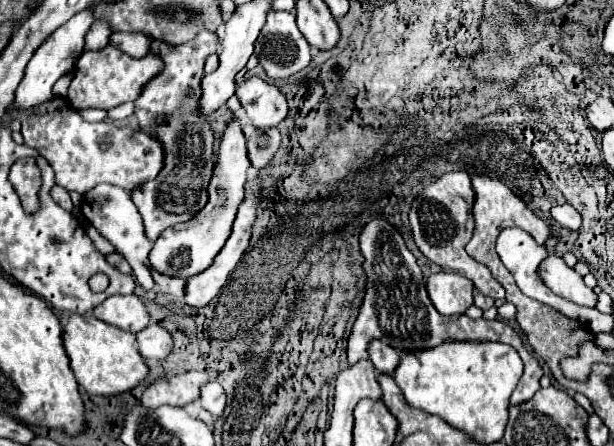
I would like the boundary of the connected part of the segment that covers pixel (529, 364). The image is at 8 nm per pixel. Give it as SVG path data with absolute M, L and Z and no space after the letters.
M383 218L371 220L359 238L361 252L365 256L363 270L367 274L367 292L365 300L359 312L359 318L351 330L349 346L347 346L347 358L349 364L355 364L357 360L367 358L367 346L371 340L387 342L391 348L399 352L415 352L415 350L429 350L435 348L447 340L459 340L459 342L503 342L517 350L517 354L523 360L524 371L511 394L511 404L523 404L527 402L537 390L541 388L540 380L543 376L543 368L537 358L531 356L531 352L525 348L521 336L503 320L471 320L465 314L463 316L441 316L437 314L435 306L431 304L421 268L415 262L415 256L407 250L405 240L401 234Z

